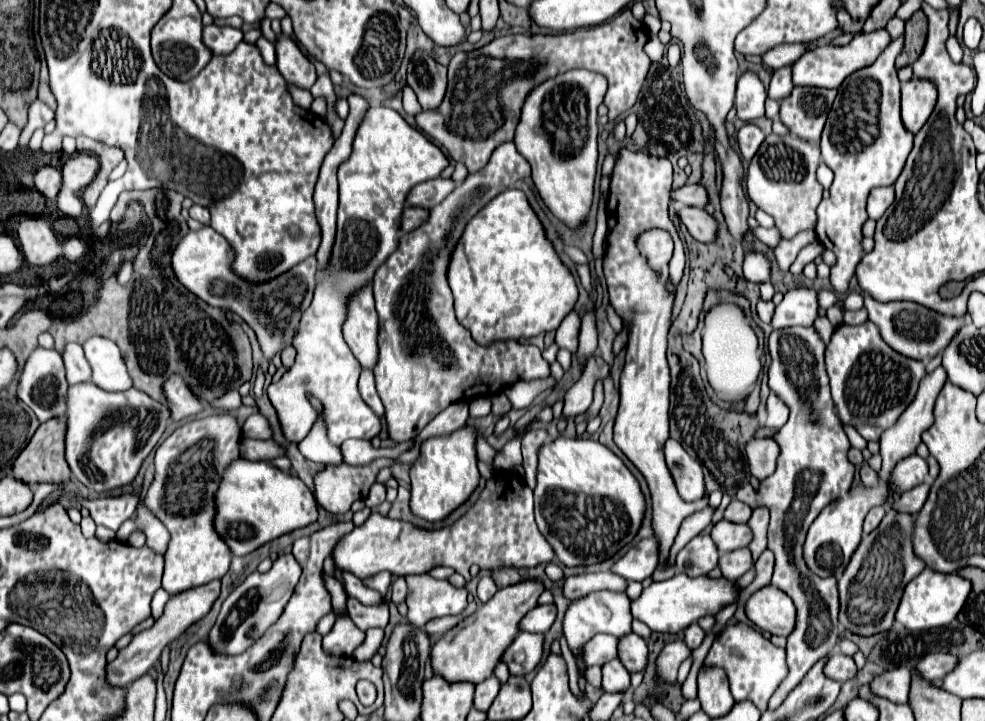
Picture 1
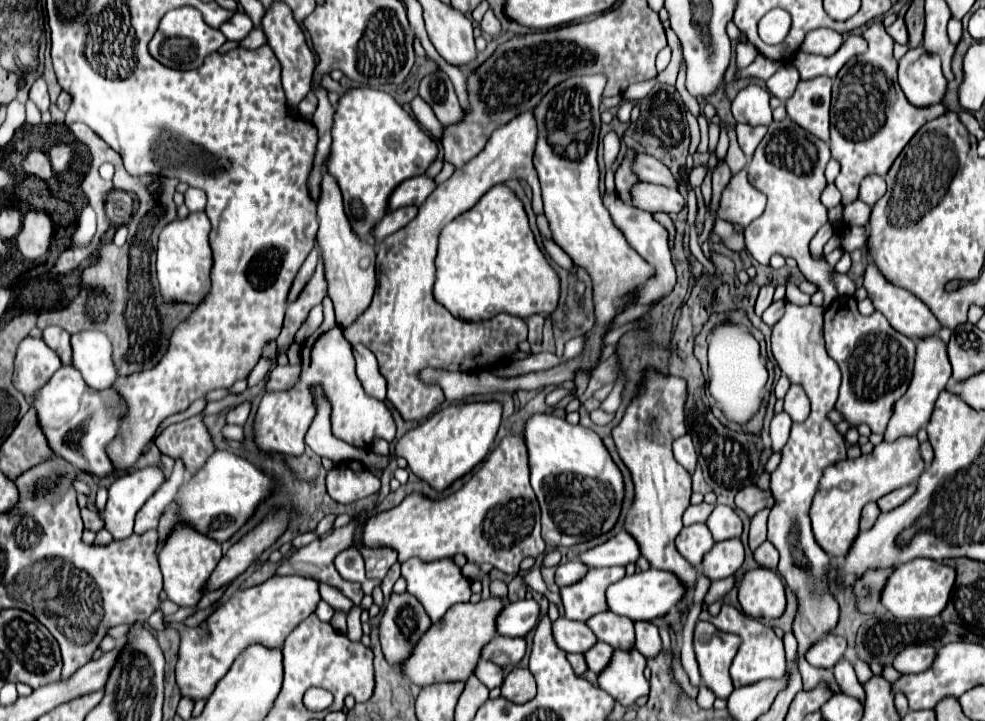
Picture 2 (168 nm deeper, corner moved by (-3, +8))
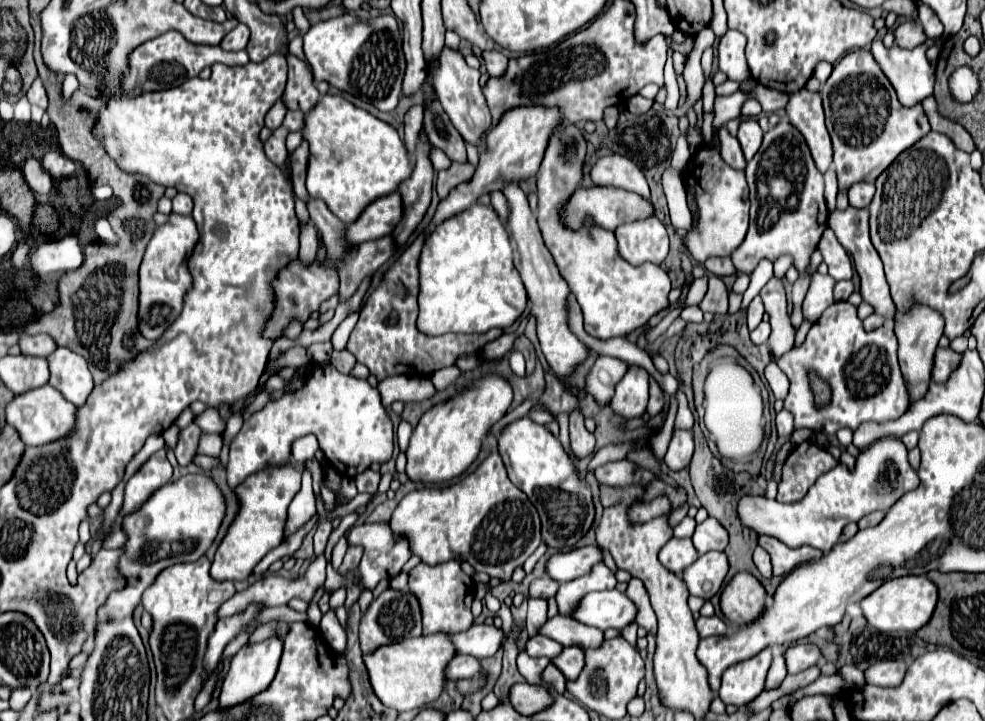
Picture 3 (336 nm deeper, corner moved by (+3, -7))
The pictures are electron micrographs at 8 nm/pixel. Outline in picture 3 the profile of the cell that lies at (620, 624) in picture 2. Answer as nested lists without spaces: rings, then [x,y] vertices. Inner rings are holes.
[[[555,615],[551,619],[545,621],[545,625],[539,627],[539,633],[569,647],[569,645],[577,645],[577,647],[599,647],[603,641],[603,631],[589,627],[589,625],[581,625],[571,617],[565,615]]]

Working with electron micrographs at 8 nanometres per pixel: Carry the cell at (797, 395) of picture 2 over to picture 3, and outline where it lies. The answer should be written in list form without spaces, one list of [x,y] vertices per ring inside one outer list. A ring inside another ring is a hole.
[[[849,301],[829,305],[819,321],[809,329],[801,347],[787,351],[777,359],[781,371],[789,377],[791,389],[785,409],[795,417],[795,429],[809,427],[835,435],[841,427],[857,429],[863,421],[889,421],[901,417],[909,407],[909,391],[897,363],[897,339],[891,327],[867,333],[857,317],[857,307]],[[811,373],[829,383],[831,401],[817,405],[811,389]]]

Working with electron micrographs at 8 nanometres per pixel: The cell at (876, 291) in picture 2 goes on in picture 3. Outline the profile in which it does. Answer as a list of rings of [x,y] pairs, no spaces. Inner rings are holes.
[[[847,207],[845,211],[835,209],[835,211],[831,211],[827,225],[833,229],[837,241],[845,247],[845,251],[853,257],[855,269],[861,277],[863,301],[873,305],[875,313],[883,315],[887,319],[887,325],[891,325],[893,317],[895,317],[895,303],[889,295],[889,285],[885,281],[883,263],[881,263],[881,259],[879,259],[879,255],[877,255],[877,251],[875,251],[875,247],[871,245],[871,239],[869,239],[869,209],[857,209],[857,207]]]

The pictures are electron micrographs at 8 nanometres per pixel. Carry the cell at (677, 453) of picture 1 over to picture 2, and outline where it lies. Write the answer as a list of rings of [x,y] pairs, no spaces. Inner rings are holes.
[[[685,434],[685,436],[681,436],[681,438],[677,438],[677,440],[673,442],[673,454],[675,454],[675,460],[677,460],[689,474],[695,472],[697,452],[695,452],[695,446],[693,446],[689,434]]]

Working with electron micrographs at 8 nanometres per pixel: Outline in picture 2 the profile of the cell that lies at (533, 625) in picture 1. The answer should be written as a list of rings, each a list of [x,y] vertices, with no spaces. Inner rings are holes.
[[[519,600],[511,602],[503,608],[499,614],[499,634],[503,636],[525,636],[531,630],[535,630],[535,624],[539,622],[541,608],[535,600]]]

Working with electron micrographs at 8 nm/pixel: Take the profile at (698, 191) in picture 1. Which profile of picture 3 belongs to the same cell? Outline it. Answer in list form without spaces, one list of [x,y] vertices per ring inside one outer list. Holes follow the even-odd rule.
[[[613,153],[613,155],[599,157],[593,163],[589,175],[595,185],[621,187],[625,191],[641,195],[643,199],[649,199],[649,185],[645,181],[643,171],[631,159],[623,155]]]

